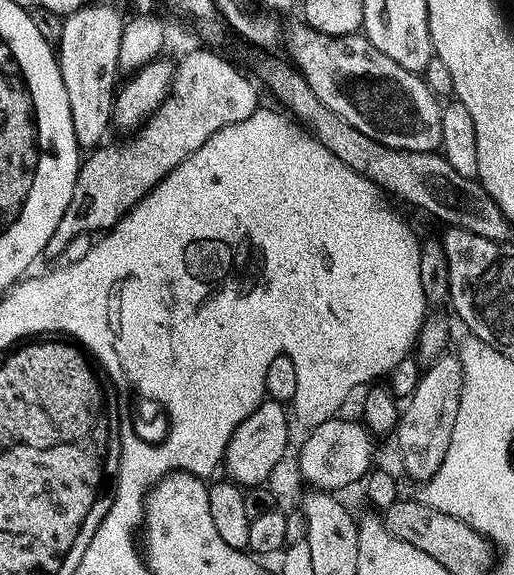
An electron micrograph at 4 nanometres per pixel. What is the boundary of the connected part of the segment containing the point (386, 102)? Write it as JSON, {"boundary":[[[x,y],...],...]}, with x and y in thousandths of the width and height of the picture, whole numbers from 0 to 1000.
{"boundary":[[[578,37],[562,54],[558,49],[556,82],[558,75],[566,108],[591,129],[619,176],[689,217],[696,231],[712,231],[712,238],[753,256],[792,263],[858,261],[860,186],[848,181],[839,155],[811,125],[782,120],[751,92],[735,92],[706,59],[636,61]]]}

